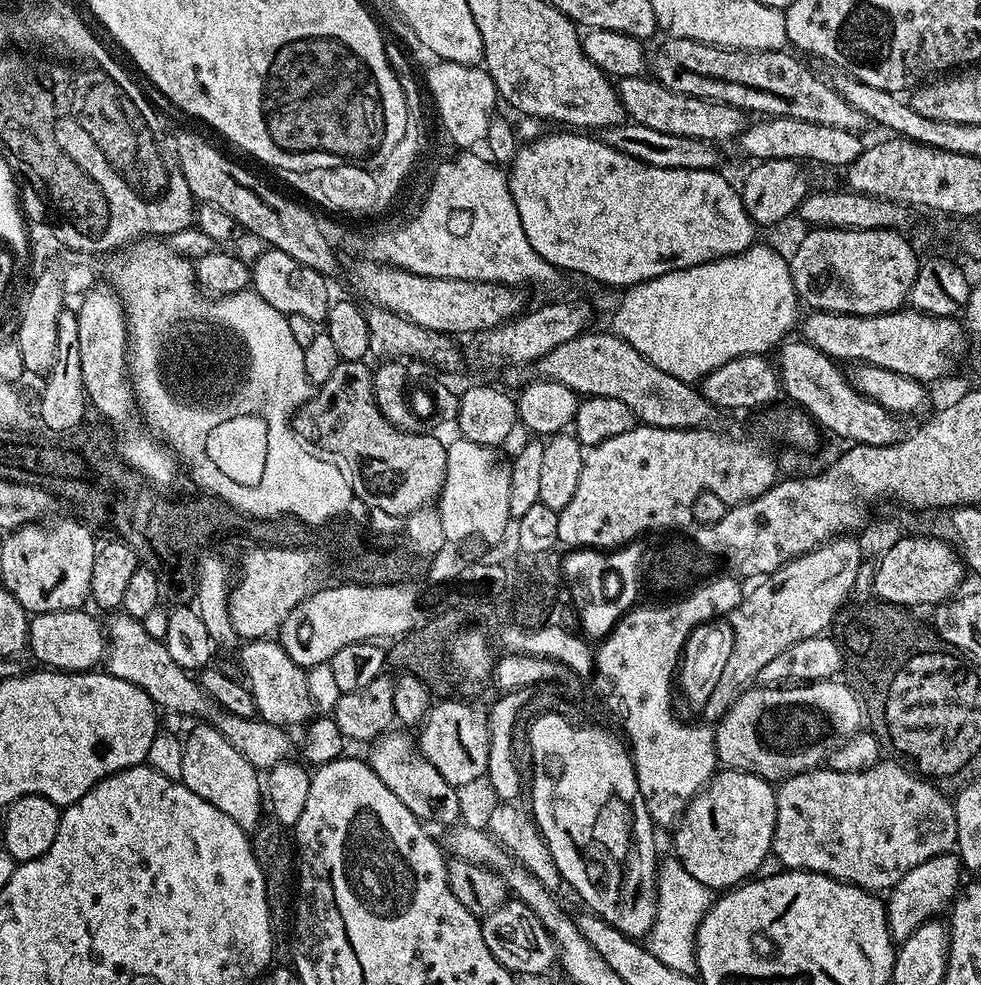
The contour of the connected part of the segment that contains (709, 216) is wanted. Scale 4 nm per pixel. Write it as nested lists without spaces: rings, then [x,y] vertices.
[[[552,130],[547,134],[541,134],[535,140],[517,147],[516,156],[513,158],[506,175],[510,194],[514,198],[514,206],[518,206],[518,218],[522,222],[522,230],[526,230],[526,238],[530,246],[546,262],[553,264],[557,270],[564,268],[568,272],[577,272],[580,276],[585,276],[588,280],[597,280],[600,284],[613,284],[619,290],[627,289],[634,284],[644,284],[648,280],[658,278],[667,272],[682,270],[690,266],[705,264],[711,260],[717,260],[723,256],[733,256],[739,252],[744,252],[757,243],[758,226],[750,218],[746,206],[742,202],[737,185],[731,184],[724,176],[719,176],[719,171],[711,168],[694,170],[693,168],[659,168],[650,166],[638,158],[630,158],[630,154],[622,154],[614,150],[603,139],[594,137],[592,134],[581,134],[576,130]]]

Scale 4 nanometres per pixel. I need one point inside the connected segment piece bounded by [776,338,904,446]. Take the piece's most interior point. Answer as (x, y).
(813, 380)

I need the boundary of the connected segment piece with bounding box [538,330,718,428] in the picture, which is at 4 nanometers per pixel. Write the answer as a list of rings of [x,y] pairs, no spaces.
[[[610,330],[582,332],[570,342],[562,342],[538,362],[539,375],[546,380],[562,382],[581,397],[601,396],[626,402],[641,425],[649,428],[707,428],[718,416],[718,410],[700,393],[699,387],[658,370],[634,346]]]

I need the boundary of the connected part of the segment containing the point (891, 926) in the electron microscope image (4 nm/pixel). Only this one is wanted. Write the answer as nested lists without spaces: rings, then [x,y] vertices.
[[[955,851],[943,852],[910,870],[891,888],[886,896],[888,929],[893,941],[901,942],[910,938],[920,926],[935,921],[939,912],[949,907],[961,891],[960,872],[962,865]]]

